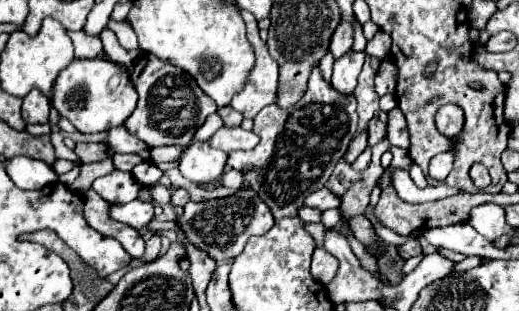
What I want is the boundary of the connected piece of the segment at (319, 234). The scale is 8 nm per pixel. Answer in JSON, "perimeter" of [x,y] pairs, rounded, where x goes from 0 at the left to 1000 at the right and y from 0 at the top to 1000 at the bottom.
{"perimeter":[[[588,717],[588,736],[592,749],[599,749],[599,762],[607,768],[607,788],[618,794],[622,788],[622,749],[626,749],[626,730],[618,717]]]}

